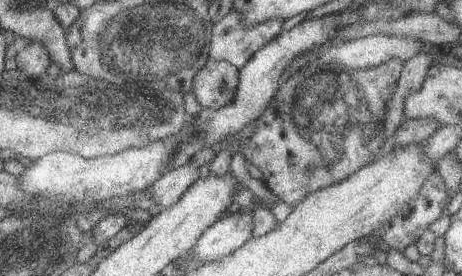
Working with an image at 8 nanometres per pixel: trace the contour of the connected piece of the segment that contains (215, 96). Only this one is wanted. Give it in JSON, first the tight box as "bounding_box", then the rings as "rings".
{"bounding_box":[192,57,239,109],"rings":[[[210,57],[207,63],[194,75],[192,93],[202,108],[219,109],[233,101],[238,82],[239,69],[226,61],[215,61]]]}

